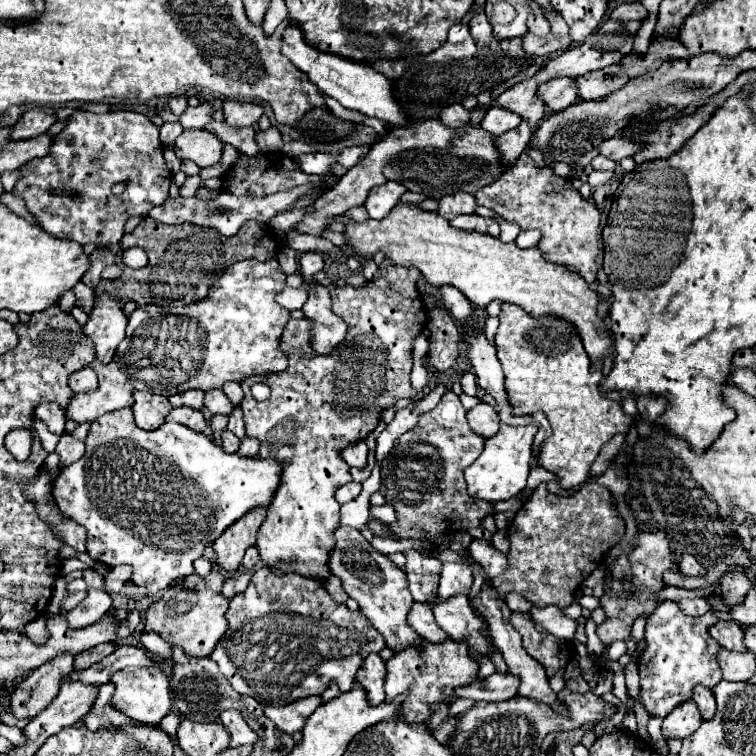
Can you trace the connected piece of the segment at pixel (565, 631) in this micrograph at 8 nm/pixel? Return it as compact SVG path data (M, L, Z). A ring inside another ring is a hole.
M546 606L546 608L532 608L530 610L530 618L534 620L536 628L540 632L548 632L548 634L554 634L558 638L564 638L564 640L574 640L574 634L576 634L576 628L578 628L578 622L568 618L562 608L556 608L556 606Z

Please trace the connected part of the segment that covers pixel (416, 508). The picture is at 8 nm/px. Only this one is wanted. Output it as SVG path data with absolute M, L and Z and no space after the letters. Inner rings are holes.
M446 390L438 406L420 416L418 424L398 438L390 456L382 462L380 494L396 510L396 524L388 528L402 538L428 538L470 530L488 514L494 514L490 502L478 502L466 494L464 468L470 466L484 450L486 438L472 432L466 420L466 408L460 398Z

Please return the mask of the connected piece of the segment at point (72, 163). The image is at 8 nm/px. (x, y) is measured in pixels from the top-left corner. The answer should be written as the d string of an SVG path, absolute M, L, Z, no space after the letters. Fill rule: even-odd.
M74 112L68 120L66 120L66 128L52 140L52 146L50 146L50 154L44 156L44 158L36 158L28 164L24 164L20 170L20 180L16 182L12 194L14 196L20 196L24 202L26 202L26 210L38 220L38 224L50 232L52 236L60 236L60 238L68 238L68 240L74 240L78 244L118 244L124 236L124 224L128 218L134 218L134 216L148 216L148 212L154 208L154 206L160 206L164 204L164 200L168 198L168 186L170 186L170 178L172 178L172 172L166 168L166 162L162 158L162 142L158 138L158 126L152 124L152 120L144 114L138 114L138 112L108 112L108 114L94 114L94 112ZM118 184L124 184L122 192L114 192L114 186Z

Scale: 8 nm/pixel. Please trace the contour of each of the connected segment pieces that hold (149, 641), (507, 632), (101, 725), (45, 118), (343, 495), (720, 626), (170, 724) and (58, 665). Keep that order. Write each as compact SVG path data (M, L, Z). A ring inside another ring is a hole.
M142 632L140 641L144 648L154 657L168 661L172 656L171 646L154 632Z
M488 582L484 584L482 592L474 598L472 606L474 606L474 608L486 618L486 622L488 622L488 626L490 626L490 632L492 632L492 638L494 638L494 644L502 650L502 656L504 656L504 660L506 660L506 664L508 664L508 672L520 678L518 694L520 694L520 696L526 696L526 698L540 700L540 702L548 704L554 712L564 714L564 706L562 706L562 702L558 700L558 696L552 692L544 668L540 666L540 662L532 660L532 658L528 656L528 652L524 652L524 646L522 646L522 640L520 640L520 634L518 634L518 632L512 628L512 624L510 624L510 614L512 614L510 608L506 606L504 600L500 600L500 598L496 596L496 590L494 590Z
M102 684L98 698L94 702L94 706L90 708L88 716L84 716L84 726L92 732L96 730L104 730L104 728L120 728L126 724L136 724L132 720L128 720L128 716L124 716L120 710L112 708L112 696L114 696L114 684Z
M28 110L20 116L20 120L12 126L10 138L12 140L26 140L44 134L52 124L56 122L56 116L46 110Z
M348 482L348 484L344 484L344 486L336 492L336 500L338 500L340 504L346 504L348 500L354 500L354 498L360 494L360 490L362 490L362 484L358 484L358 482Z
M718 620L716 626L708 628L708 632L718 640L720 646L728 648L728 650L734 650L734 652L744 652L746 646L742 644L742 628L736 624L736 622L724 622L724 620Z
M170 712L168 716L164 716L164 720L160 720L160 726L166 728L164 732L166 732L166 734L172 734L172 736L174 736L178 724L180 724L180 716L176 716L174 712Z
M64 654L36 668L36 672L32 672L14 690L10 712L16 718L34 718L36 714L40 714L54 700L64 678L74 670L72 664L74 664L74 656Z

